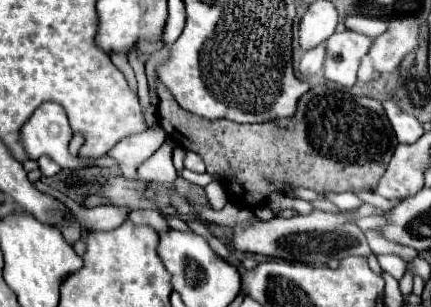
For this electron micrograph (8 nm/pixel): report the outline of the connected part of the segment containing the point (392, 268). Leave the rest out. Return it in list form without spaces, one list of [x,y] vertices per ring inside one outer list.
[[[394,254],[378,256],[378,262],[380,262],[382,270],[392,274],[396,280],[402,280],[402,276],[406,274],[406,262],[400,256],[394,256]]]

